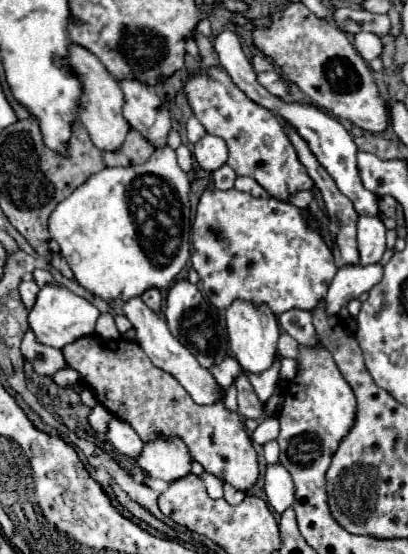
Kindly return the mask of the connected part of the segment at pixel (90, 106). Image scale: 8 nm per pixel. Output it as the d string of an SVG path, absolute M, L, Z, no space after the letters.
M70 43L68 45L68 55L62 57L62 59L56 59L56 65L58 67L70 67L70 71L80 77L82 81L82 95L80 95L80 123L84 125L84 129L88 131L92 143L98 147L98 149L104 149L104 151L116 151L124 139L126 139L126 133L130 129L128 121L124 119L122 115L122 105L124 105L124 93L118 85L118 81L106 71L106 67L102 65L102 61L92 55L90 51L86 51L84 47L76 45L76 43Z

